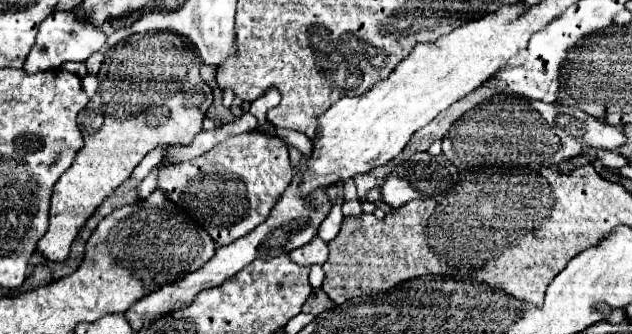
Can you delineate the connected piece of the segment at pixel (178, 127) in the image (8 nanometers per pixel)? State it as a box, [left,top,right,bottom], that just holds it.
[37,32,213,262]

